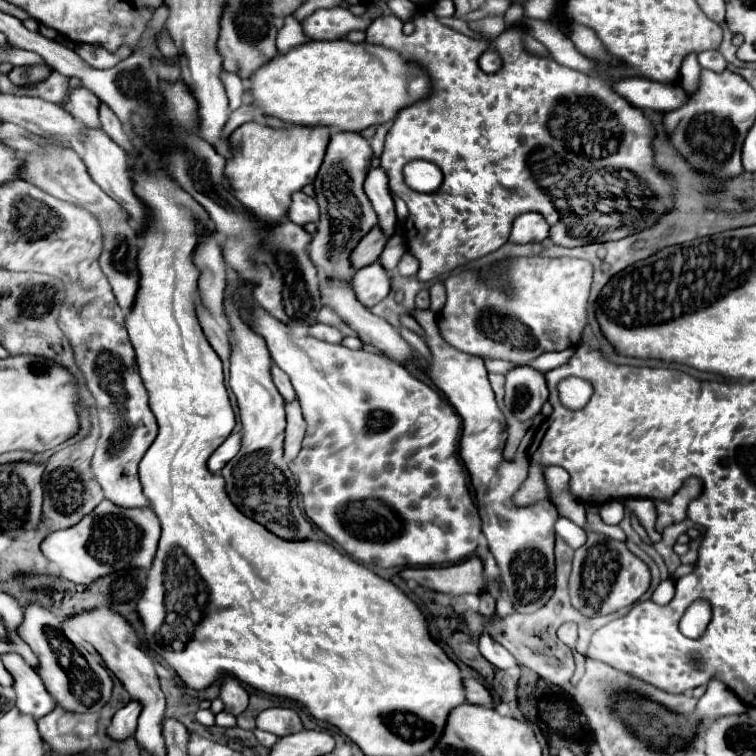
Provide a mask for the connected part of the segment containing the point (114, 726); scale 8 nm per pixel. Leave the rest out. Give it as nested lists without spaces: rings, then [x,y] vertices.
[[[129,701],[125,707],[115,711],[115,715],[111,717],[111,725],[107,727],[107,735],[115,741],[125,741],[127,737],[133,737],[139,713],[141,713],[141,705],[137,701]]]

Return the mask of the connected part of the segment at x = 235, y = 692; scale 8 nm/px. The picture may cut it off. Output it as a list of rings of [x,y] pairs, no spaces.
[[[225,675],[223,681],[221,681],[221,701],[225,705],[225,711],[231,713],[231,715],[241,715],[247,705],[249,705],[249,693],[243,689],[243,685],[231,677],[231,675]]]

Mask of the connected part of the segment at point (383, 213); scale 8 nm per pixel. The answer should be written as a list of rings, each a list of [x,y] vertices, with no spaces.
[[[375,167],[369,171],[367,179],[365,179],[365,193],[369,197],[369,201],[373,203],[373,209],[379,215],[379,227],[383,229],[383,233],[387,237],[393,235],[395,231],[395,205],[393,205],[393,195],[389,191],[389,181],[387,181],[387,173],[381,167]]]

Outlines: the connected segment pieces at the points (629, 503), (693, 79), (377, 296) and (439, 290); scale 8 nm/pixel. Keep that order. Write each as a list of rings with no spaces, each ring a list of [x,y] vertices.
[[[627,499],[625,507],[629,507],[639,517],[639,521],[647,529],[647,533],[649,533],[649,537],[651,537],[653,543],[661,541],[661,533],[655,531],[655,509],[653,509],[653,501],[647,501],[647,499]]]
[[[689,53],[689,55],[683,59],[681,71],[679,71],[681,87],[683,87],[683,89],[693,91],[693,89],[697,87],[699,73],[701,73],[701,67],[699,67],[699,63],[697,63],[697,53]]]
[[[381,263],[367,265],[353,275],[353,289],[365,307],[381,303],[391,291],[391,277]]]
[[[443,283],[431,285],[429,295],[431,295],[431,307],[429,307],[429,309],[431,309],[433,313],[439,313],[441,307],[445,305],[445,287],[443,287]]]

